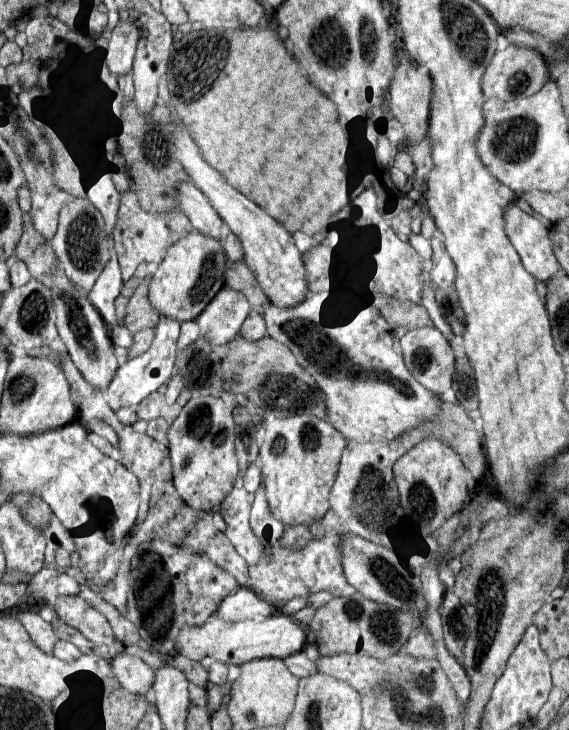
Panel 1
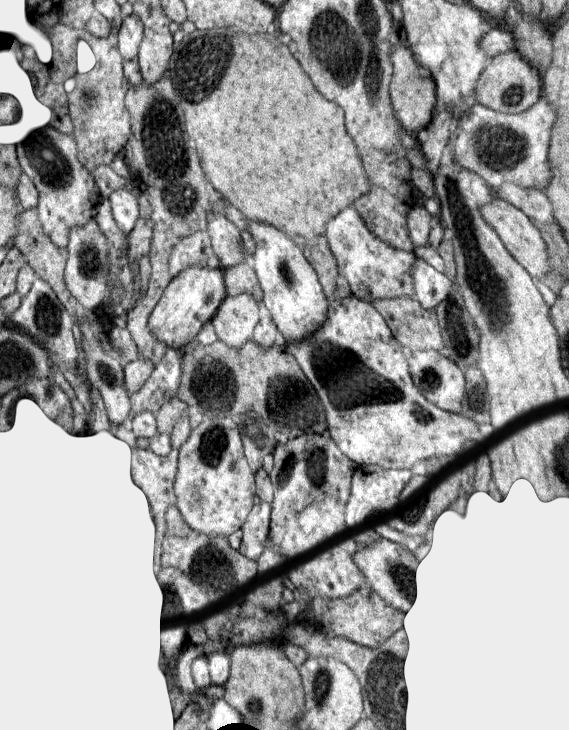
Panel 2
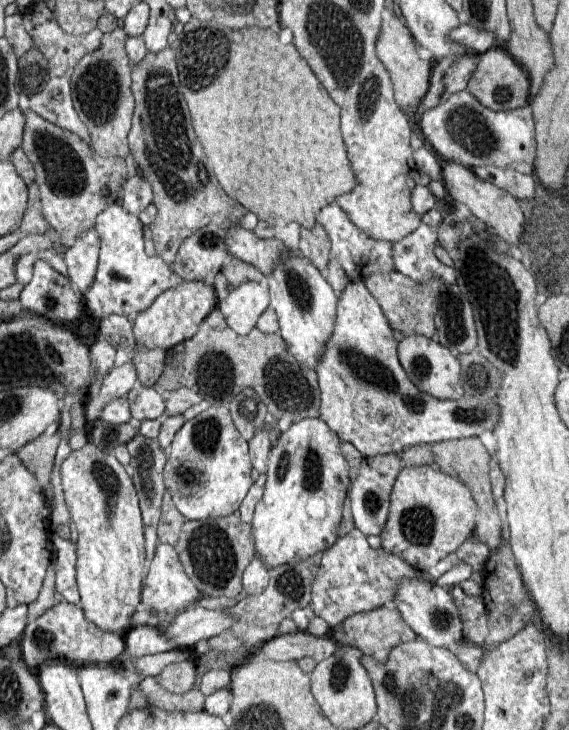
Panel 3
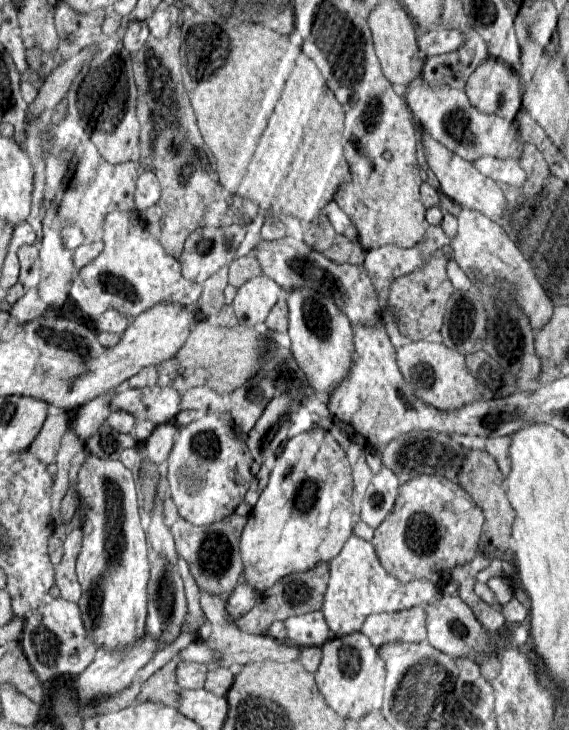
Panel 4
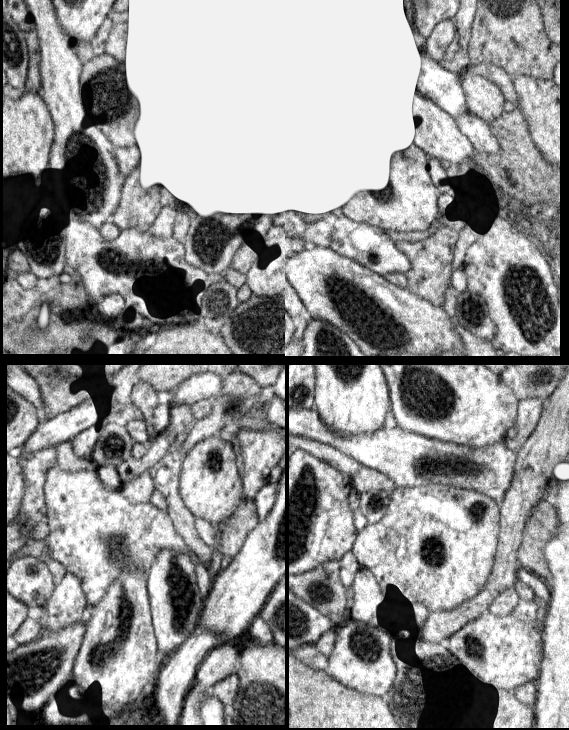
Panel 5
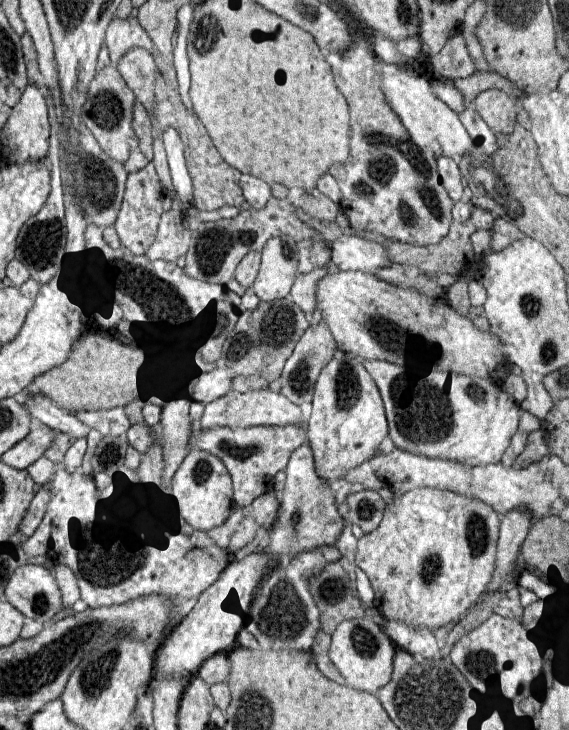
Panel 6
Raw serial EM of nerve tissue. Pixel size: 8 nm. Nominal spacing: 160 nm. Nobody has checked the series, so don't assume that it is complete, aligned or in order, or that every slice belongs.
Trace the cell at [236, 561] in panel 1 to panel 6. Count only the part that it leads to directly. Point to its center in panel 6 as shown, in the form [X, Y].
[264, 511]

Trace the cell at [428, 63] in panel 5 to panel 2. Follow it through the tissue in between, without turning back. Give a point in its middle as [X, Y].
[501, 148]

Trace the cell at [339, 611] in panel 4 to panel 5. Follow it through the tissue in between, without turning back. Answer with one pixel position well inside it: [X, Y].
[370, 607]

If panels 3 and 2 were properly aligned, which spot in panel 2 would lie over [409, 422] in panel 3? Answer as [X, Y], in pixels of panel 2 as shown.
[417, 440]

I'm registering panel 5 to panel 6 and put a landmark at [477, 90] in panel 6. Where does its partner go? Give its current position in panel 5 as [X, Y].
[468, 80]

